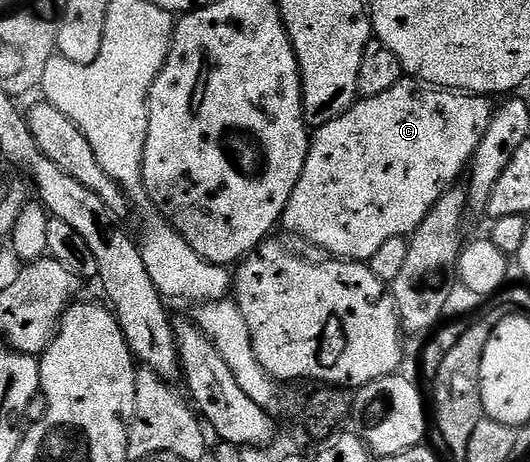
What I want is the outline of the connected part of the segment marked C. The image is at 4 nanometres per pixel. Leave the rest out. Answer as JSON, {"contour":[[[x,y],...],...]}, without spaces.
{"contour":[[[401,79],[397,85],[390,87],[390,91],[382,91],[382,95],[357,100],[356,104],[350,106],[338,119],[319,126],[315,130],[308,146],[308,158],[302,167],[302,175],[284,208],[283,228],[286,227],[290,232],[305,237],[310,244],[325,249],[328,252],[325,254],[331,255],[333,258],[367,263],[374,255],[374,251],[378,251],[378,247],[382,247],[382,243],[386,243],[386,239],[411,235],[422,223],[422,219],[426,219],[430,207],[434,207],[434,203],[438,203],[440,196],[457,184],[456,179],[459,176],[461,178],[467,170],[473,153],[485,135],[486,127],[489,126],[494,112],[493,104],[489,101],[491,100],[487,96],[481,94],[433,89],[415,79]]]}

